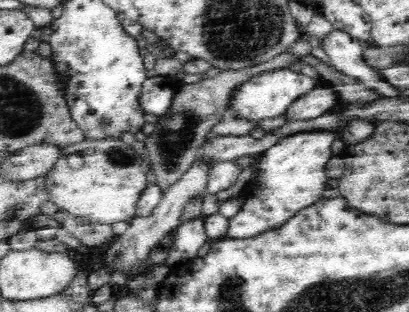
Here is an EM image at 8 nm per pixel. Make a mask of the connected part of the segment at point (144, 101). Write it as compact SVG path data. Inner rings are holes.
M156 75L142 82L138 102L144 114L160 117L170 106L175 86L170 80Z

